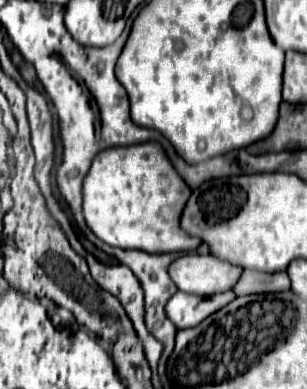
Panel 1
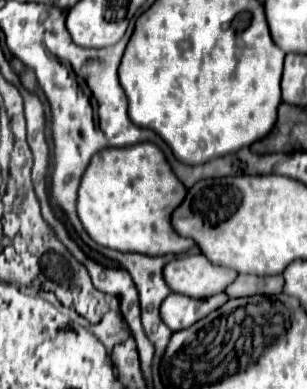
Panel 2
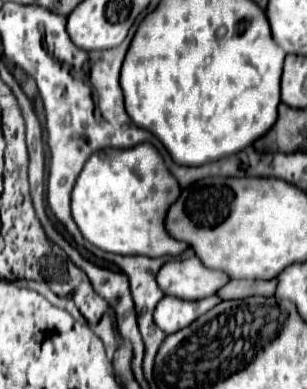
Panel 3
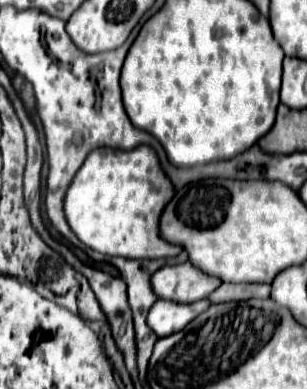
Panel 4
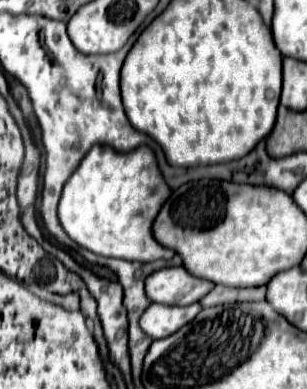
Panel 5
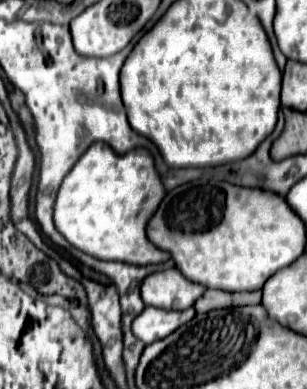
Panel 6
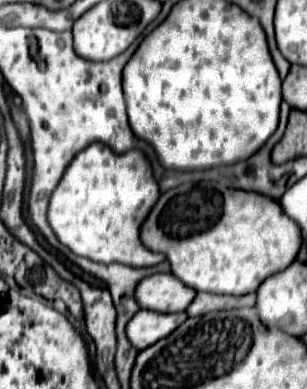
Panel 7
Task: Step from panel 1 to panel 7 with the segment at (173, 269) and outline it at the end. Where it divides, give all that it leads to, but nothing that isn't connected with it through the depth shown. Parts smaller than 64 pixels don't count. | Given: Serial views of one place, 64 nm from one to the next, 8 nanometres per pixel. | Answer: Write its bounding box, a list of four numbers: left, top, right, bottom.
[134,274,196,312]

